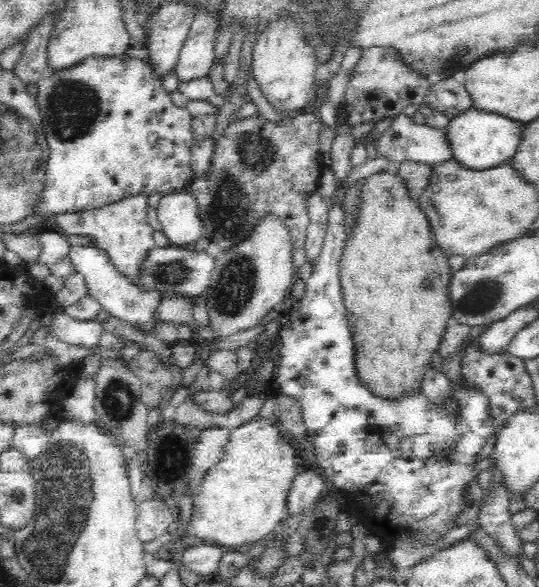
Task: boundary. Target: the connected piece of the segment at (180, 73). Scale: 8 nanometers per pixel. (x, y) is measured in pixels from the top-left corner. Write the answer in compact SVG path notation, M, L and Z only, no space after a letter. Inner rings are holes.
M202 16L196 18L196 22L192 22L188 38L184 40L182 48L179 52L179 57L175 66L174 78L179 84L188 84L192 80L198 80L203 76L208 75L214 59L214 20L210 16Z

